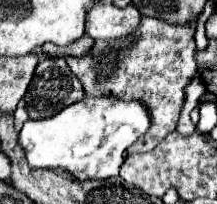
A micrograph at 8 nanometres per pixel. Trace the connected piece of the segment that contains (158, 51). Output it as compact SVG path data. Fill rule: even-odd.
M143 18L139 28L127 40L95 40L89 54L81 58L63 56L71 72L81 80L85 98L111 94L127 102L135 100L145 104L151 116L151 126L141 138L137 138L137 142L133 142L133 146L129 146L125 156L153 150L175 130L185 100L185 86L197 72L197 64L193 62L193 52L197 50L193 38L195 30L197 22L189 22L189 26L173 26L157 18Z

